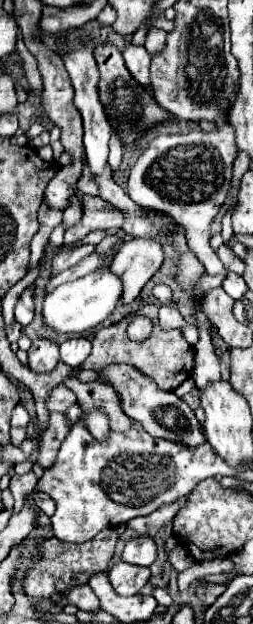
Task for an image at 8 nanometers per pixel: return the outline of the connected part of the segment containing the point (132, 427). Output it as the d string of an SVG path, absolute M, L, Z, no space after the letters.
M67 376L63 380L63 384L69 390L75 392L75 396L77 396L83 412L91 410L91 408L103 408L105 410L105 414L111 420L111 438L109 438L109 442L101 442L99 444L89 434L89 430L85 428L83 422L75 424L71 428L71 432L67 434L67 438L63 440L63 444L61 444L61 450L59 450L55 466L51 470L47 470L43 474L43 478L39 480L37 490L47 492L55 500L55 504L57 504L57 510L51 516L51 526L53 526L53 532L55 532L55 536L59 540L77 542L77 544L79 542L87 542L87 540L95 538L105 528L111 528L111 526L117 526L117 524L125 524L127 520L133 520L137 516L147 516L147 514L155 512L157 508L165 506L165 504L177 502L179 498L187 496L203 478L217 476L217 474L221 474L221 476L235 474L235 470L229 468L215 454L215 450L209 444L203 444L203 446L191 450L191 448L181 446L177 442L151 438L151 434L147 434L143 430L143 426L139 426L139 422L135 422L135 420L127 418L127 414L123 414L121 406L117 404L115 390L111 390L107 384L81 382L75 376Z

